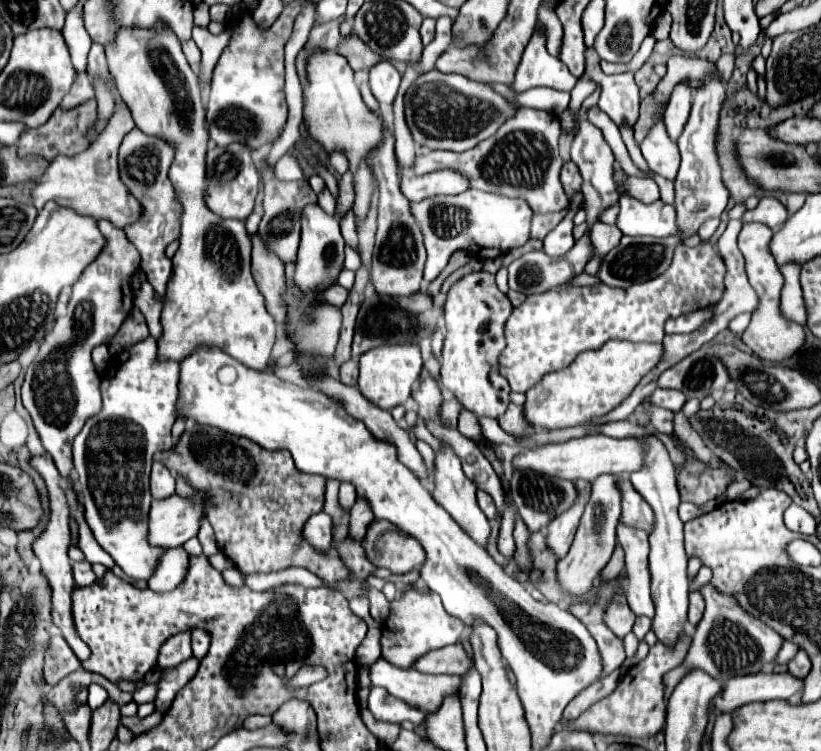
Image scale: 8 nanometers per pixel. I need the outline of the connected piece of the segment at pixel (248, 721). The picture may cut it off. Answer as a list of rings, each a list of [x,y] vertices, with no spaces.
[[[253,714],[253,716],[247,716],[247,718],[245,718],[243,726],[245,726],[245,728],[249,728],[249,730],[255,730],[255,728],[261,728],[261,726],[265,726],[265,724],[269,724],[269,722],[271,722],[271,716]]]

